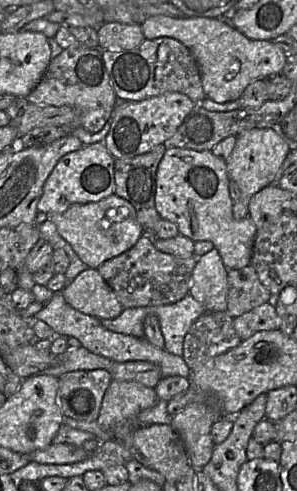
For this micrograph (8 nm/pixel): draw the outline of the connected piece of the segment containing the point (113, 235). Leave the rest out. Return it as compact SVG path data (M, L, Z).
M115 194L98 202L73 205L50 218L58 233L72 246L81 261L93 269L131 249L144 234L134 207Z

